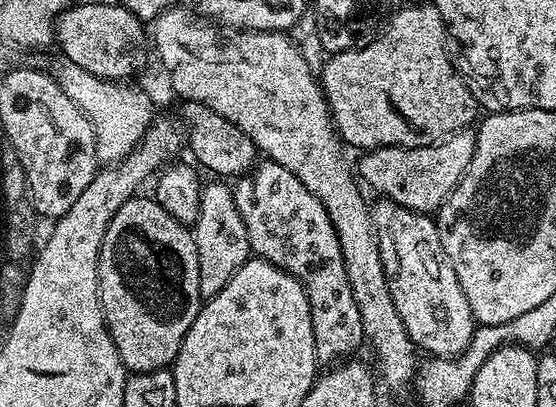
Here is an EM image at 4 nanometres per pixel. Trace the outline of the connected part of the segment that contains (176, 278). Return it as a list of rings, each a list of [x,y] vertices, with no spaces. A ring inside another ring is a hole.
[[[144,195],[131,196],[118,210],[118,214],[114,214],[100,247],[100,301],[104,311],[104,321],[108,327],[110,338],[118,350],[121,362],[123,362],[125,369],[132,374],[159,372],[167,369],[175,361],[178,350],[182,346],[194,318],[198,318],[202,303],[202,297],[198,290],[198,250],[196,249],[196,238],[193,229],[187,224],[178,222],[178,218],[173,218],[171,214],[166,214],[166,210],[162,210],[162,206],[151,195]]]

